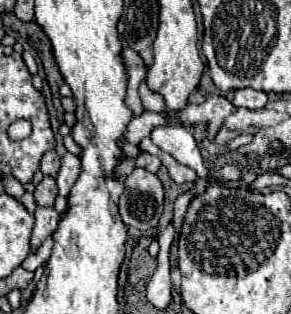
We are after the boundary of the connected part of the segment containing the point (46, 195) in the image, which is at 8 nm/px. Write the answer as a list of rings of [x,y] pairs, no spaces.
[[[45,176],[45,180],[35,188],[33,196],[35,196],[35,200],[37,200],[39,206],[45,206],[45,208],[53,206],[53,202],[57,198],[57,184],[55,184],[55,180],[49,178],[49,176]]]

